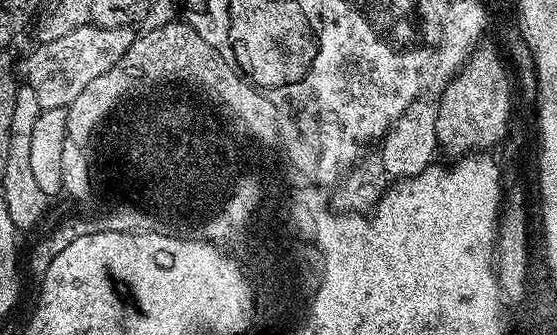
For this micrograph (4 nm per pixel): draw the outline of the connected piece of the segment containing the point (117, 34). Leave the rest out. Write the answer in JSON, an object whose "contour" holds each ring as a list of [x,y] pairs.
{"contour":[[[86,25],[69,31],[69,35],[61,35],[61,39],[36,44],[36,49],[27,57],[25,84],[33,87],[40,110],[66,109],[93,79],[105,75],[105,71],[118,63],[121,55],[133,47],[136,36],[136,30],[130,27]]]}

